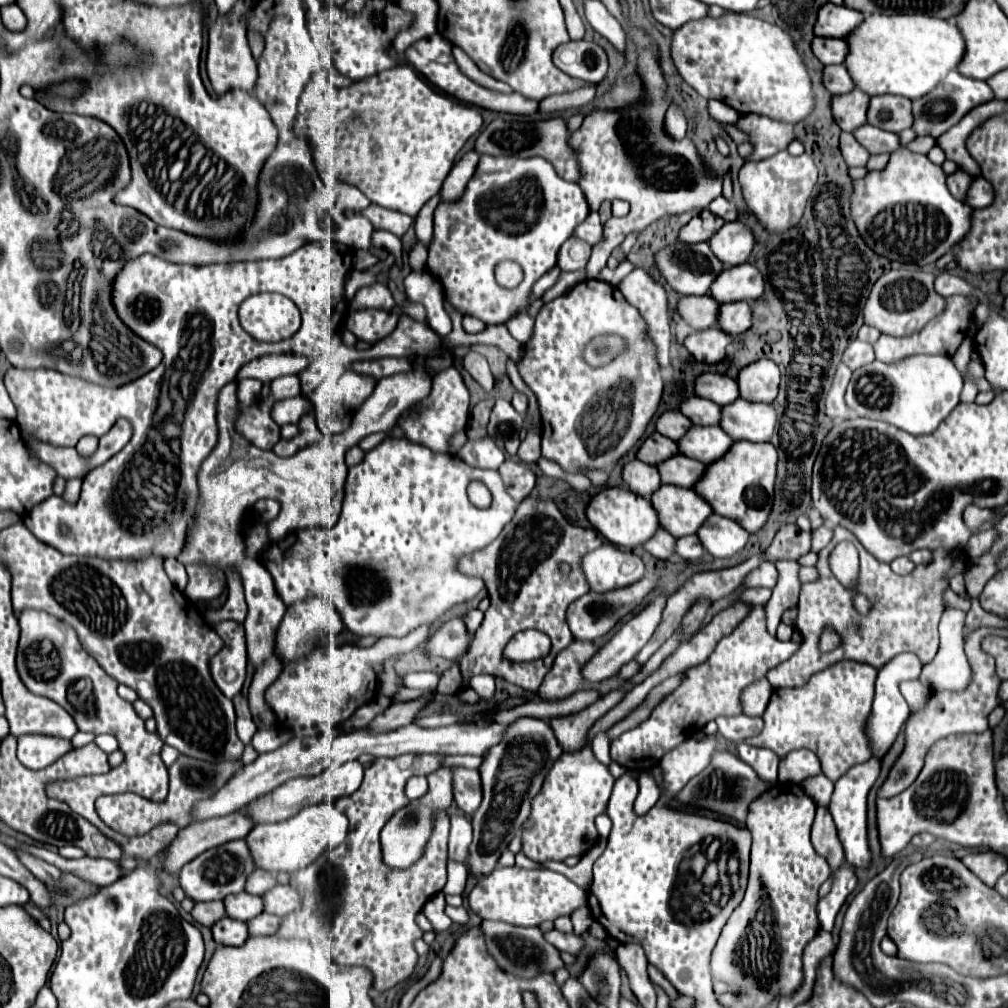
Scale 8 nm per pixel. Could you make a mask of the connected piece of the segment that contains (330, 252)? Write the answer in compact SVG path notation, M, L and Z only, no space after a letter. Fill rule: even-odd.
M315 241L315 243L303 245L303 247L291 253L291 255L283 257L283 259L269 259L269 261L263 259L263 261L253 261L253 263L207 265L207 267L173 265L173 263L163 261L163 259L153 257L153 255L141 255L141 257L137 257L137 259L127 261L127 265L123 265L123 269L115 275L115 281L113 281L113 291L111 291L113 307L115 307L119 319L121 319L129 329L133 329L133 333L141 335L143 341L147 341L147 343L151 343L151 345L155 345L155 347L159 347L159 349L163 351L163 361L161 361L161 365L155 367L153 371L149 371L147 375L143 375L141 379L137 379L137 381L133 381L133 383L129 383L129 385L123 385L121 389L105 389L105 387L101 387L101 385L93 385L93 383L87 383L87 381L81 381L81 379L75 379L75 377L65 377L63 373L57 373L57 371L51 371L51 369L21 371L21 369L11 367L11 369L5 373L5 387L7 387L7 391L11 393L13 405L15 405L15 409L17 409L17 419L15 419L15 423L19 425L19 429L21 429L23 433L29 433L29 435L33 435L35 439L39 439L39 441L43 441L43 443L51 443L51 445L55 445L55 447L75 447L77 441L79 441L81 437L85 437L85 435L95 435L95 437L105 435L105 433L115 425L115 421L121 419L121 417L125 417L125 419L131 423L131 427L133 427L133 437L131 437L131 441L123 447L123 451L119 451L117 455L113 455L107 463L99 465L97 469L93 469L93 471L83 479L81 497L79 497L79 501L77 501L75 505L69 505L69 503L65 503L65 501L57 501L55 495L49 497L49 499L45 499L39 507L35 507L35 509L24 518L24 523L29 529L31 529L41 541L53 545L55 549L61 549L63 553L71 553L71 555L75 553L75 555L105 557L105 559L141 559L141 557L145 557L145 555L175 557L177 553L180 553L184 545L186 533L189 529L189 524L191 523L193 511L197 506L197 471L199 471L199 465L201 465L201 461L203 461L205 457L209 457L209 453L211 453L211 451L215 449L215 445L217 445L217 433L219 433L219 431L217 431L217 421L215 421L215 403L217 403L217 393L219 393L219 389L221 389L223 385L235 381L239 369L241 369L245 363L249 363L249 361L253 361L253 359L259 359L259 357L263 357L263 355L273 355L273 353L275 353L275 355L293 355L293 357L311 359L311 363L309 363L307 367L315 367L315 369L317 369L317 377L298 377L301 384L302 396L308 396L308 394L315 390L325 377L329 375L333 375L334 382L335 377L342 375L345 366L347 366L337 365L335 361L331 361L331 351L333 351L335 341L337 341L335 335L337 335L337 329L341 327L341 323L347 313L348 303L344 302L344 281L345 275L349 273L349 267L343 263L343 255L339 255L339 253L335 251L335 245L333 245L333 247L331 247L331 245L333 245L331 241ZM263 291L267 291L267 293L281 293L281 295L289 297L289 299L297 305L297 309L301 311L301 329L299 329L291 339L285 339L285 341L281 341L281 343L263 343L263 341L257 341L257 339L253 339L251 335L247 335L247 333L243 331L243 327L239 325L239 321L237 321L237 309L239 309L239 305L241 305L247 297L251 297L253 293L263 293ZM163 401L171 401L173 411L179 411L179 413L181 413L181 421L177 421L177 417L165 415L165 413L161 411ZM169 421L179 423L179 429L173 429L173 431L169 429L169 431L167 431L165 427L167 427ZM159 441L163 441L167 447L159 447ZM159 501L165 501L165 503L169 505L169 507L165 509L167 515L165 515L165 513L161 513L161 515L157 513L157 503L159 503ZM153 521L167 522L157 526L153 525ZM61 527L67 527L67 531L61 533Z

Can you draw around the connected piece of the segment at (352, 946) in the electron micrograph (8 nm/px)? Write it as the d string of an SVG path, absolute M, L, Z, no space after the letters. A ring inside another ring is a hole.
M407 753L401 757L381 757L375 759L365 769L365 779L361 787L347 797L337 801L339 809L349 819L349 833L345 841L325 853L325 871L329 877L337 873L345 885L341 885L341 909L333 917L331 941L333 959L339 965L359 965L371 971L373 989L387 991L399 981L407 979L417 963L417 953L413 941L423 935L415 923L415 915L423 909L425 901L439 893L447 883L445 857L447 857L447 837L449 837L449 815L439 811L433 821L431 839L423 849L423 857L417 859L407 869L389 869L381 855L380 833L391 815L405 805L409 799L405 795L405 783L413 775L429 775L443 765L445 755Z

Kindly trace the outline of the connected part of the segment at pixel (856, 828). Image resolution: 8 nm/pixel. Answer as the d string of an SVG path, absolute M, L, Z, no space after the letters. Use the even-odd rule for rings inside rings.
M869 759L861 765L855 765L835 783L835 791L833 791L833 797L829 803L829 811L837 825L847 863L851 863L853 867L859 867L859 869L869 867L869 863L871 863L871 853L867 847L867 793L869 793L871 785L875 783L877 775L879 775L879 759Z

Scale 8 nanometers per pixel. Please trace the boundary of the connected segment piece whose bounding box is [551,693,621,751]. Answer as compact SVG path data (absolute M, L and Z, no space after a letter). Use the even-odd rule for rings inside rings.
M609 693L603 699L597 699L595 703L591 703L589 707L585 707L579 713L571 713L565 717L555 717L551 719L551 727L555 731L557 741L561 743L563 751L577 751L589 745L587 735L589 735L589 727L603 717L603 713L607 713L611 707L615 707L619 703L621 697L617 697L617 693Z

